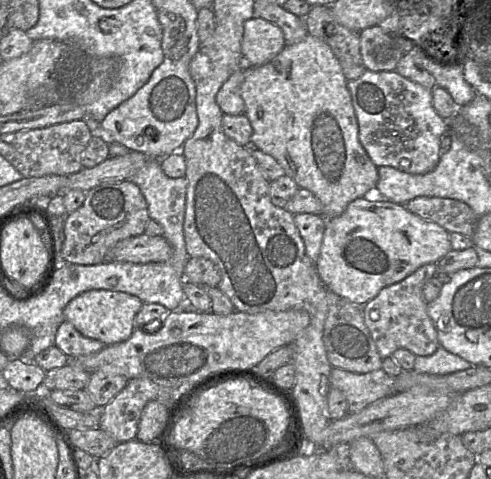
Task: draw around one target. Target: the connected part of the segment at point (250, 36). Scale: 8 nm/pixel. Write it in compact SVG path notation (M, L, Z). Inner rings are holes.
M259 17L245 21L241 43L244 66L262 66L273 60L285 46L283 32L277 25Z

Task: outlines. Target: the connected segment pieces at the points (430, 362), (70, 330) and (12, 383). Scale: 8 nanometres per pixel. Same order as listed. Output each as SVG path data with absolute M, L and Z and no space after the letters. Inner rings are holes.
M439 345L430 356L416 356L413 371L431 375L447 375L467 370L472 364L463 358L450 353Z
M64 320L57 329L55 345L60 348L69 359L92 354L105 347L103 342L83 336L74 325L67 320Z
M22 357L10 358L3 370L9 387L26 394L35 394L41 390L46 373L33 360L25 360Z

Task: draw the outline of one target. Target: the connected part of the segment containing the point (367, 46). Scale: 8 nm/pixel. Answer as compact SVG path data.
M375 25L362 30L359 37L360 53L366 70L395 71L404 52L395 42L393 35Z

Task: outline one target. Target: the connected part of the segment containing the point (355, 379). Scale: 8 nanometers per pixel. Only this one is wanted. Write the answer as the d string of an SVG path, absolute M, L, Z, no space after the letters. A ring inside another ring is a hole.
M333 367L330 374L330 386L339 389L348 401L348 413L358 413L379 399L396 394L396 376L387 374L382 368L368 373L354 373Z

